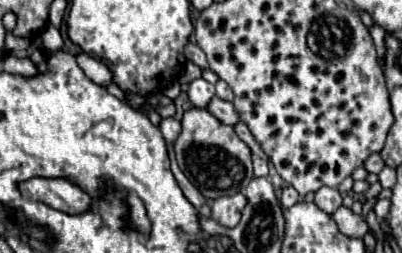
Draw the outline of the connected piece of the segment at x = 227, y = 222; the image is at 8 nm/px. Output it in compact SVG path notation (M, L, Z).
M242 193L220 197L212 201L212 219L224 227L236 227L240 221L240 211L244 203L246 203L246 197Z

